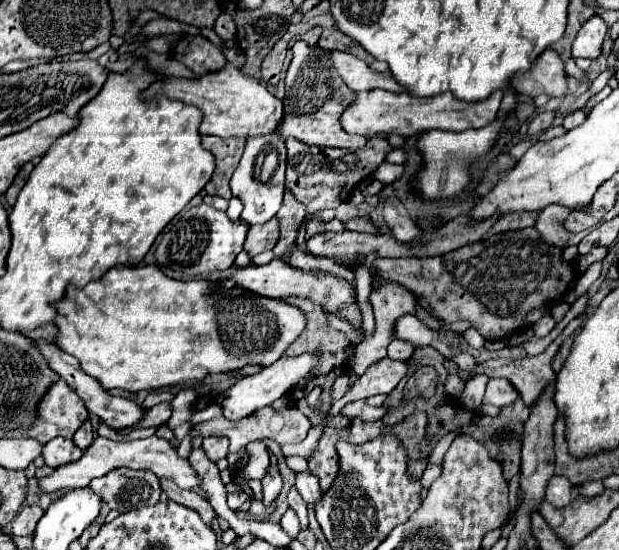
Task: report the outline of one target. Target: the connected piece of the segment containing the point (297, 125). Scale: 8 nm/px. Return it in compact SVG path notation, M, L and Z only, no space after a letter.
M296 42L292 46L294 58L286 72L286 96L284 96L284 118L278 124L278 134L282 138L292 136L310 146L330 146L330 148L362 148L366 138L346 134L338 122L346 102L354 98L354 92L330 70L330 54L320 46L310 46L306 42Z

